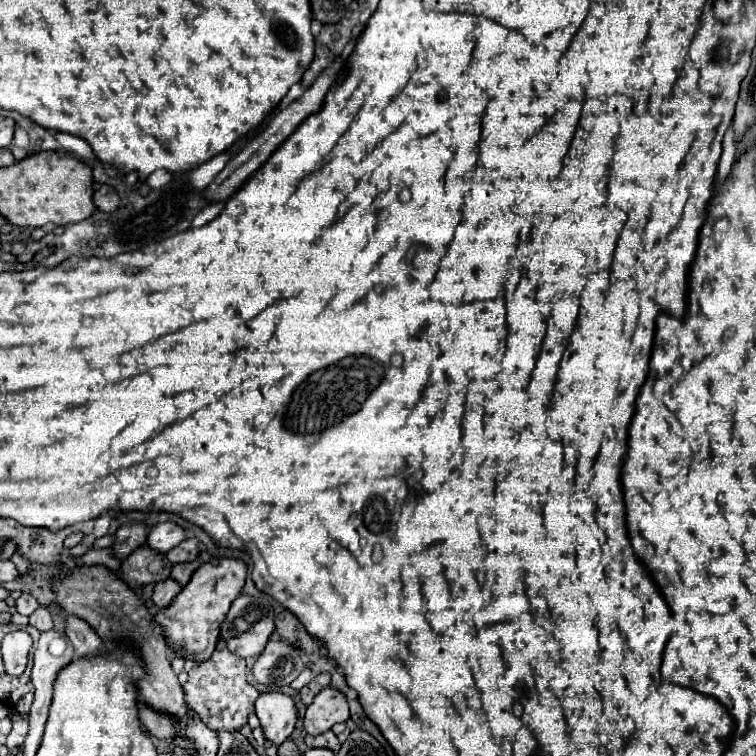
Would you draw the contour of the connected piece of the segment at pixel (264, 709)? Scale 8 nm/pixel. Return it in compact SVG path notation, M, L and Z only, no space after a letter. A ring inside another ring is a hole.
M262 692L254 704L266 740L274 744L284 742L292 734L298 720L298 710L292 696L282 692Z

